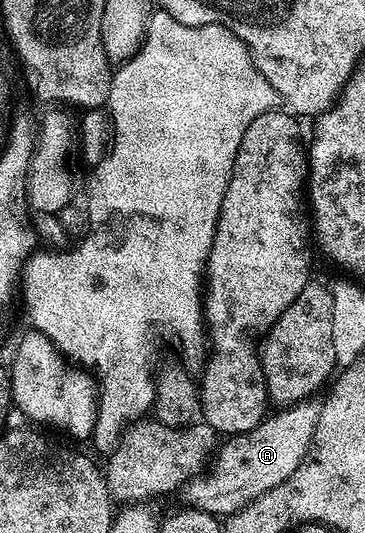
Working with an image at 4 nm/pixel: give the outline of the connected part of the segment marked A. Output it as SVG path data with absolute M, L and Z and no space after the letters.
M305 401L277 410L277 412L277 415L269 414L264 422L259 423L253 431L248 431L245 435L233 435L225 438L224 444L223 442L219 444L214 455L216 460L213 461L212 459L210 463L212 472L205 479L196 477L191 480L192 501L190 503L193 508L206 511L215 517L234 515L241 511L250 500L257 499L262 493L274 489L274 485L282 485L282 481L286 481L286 477L290 477L290 473L294 473L294 469L298 469L298 465L307 459L308 447L312 443L316 428L317 404L312 401Z

